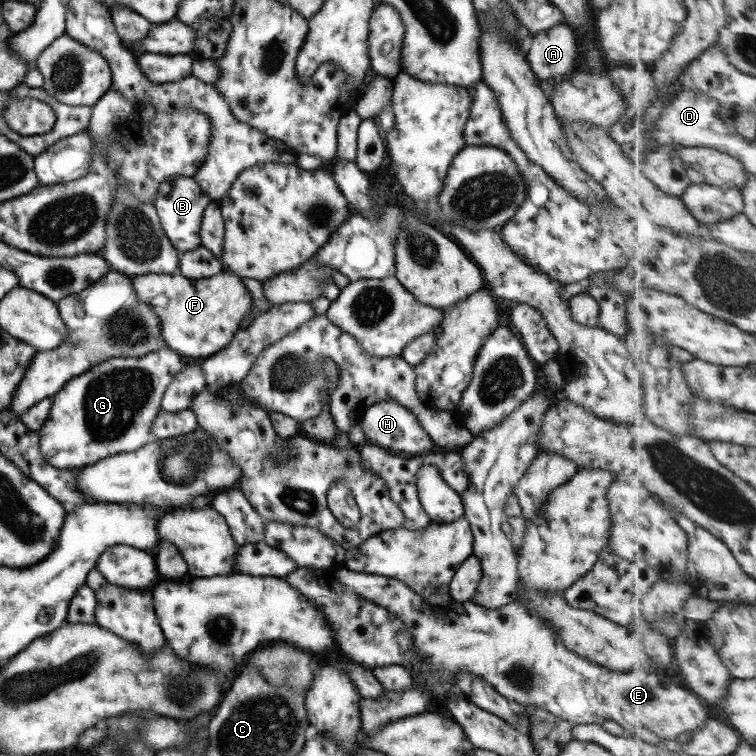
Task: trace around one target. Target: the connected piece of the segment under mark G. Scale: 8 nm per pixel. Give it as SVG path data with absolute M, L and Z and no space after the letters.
M165 347L139 358L112 358L76 376L52 398L49 416L40 434L40 452L50 467L78 469L107 456L132 452L155 437L152 423L161 410L161 401L169 383L193 358L178 355Z

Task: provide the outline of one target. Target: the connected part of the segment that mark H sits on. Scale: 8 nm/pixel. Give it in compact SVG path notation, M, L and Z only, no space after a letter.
M381 401L370 406L363 414L362 428L365 438L369 442L374 442L376 445L399 454L404 454L404 452L406 454L424 454L432 448L437 448L432 437L422 428L414 414L395 401Z

